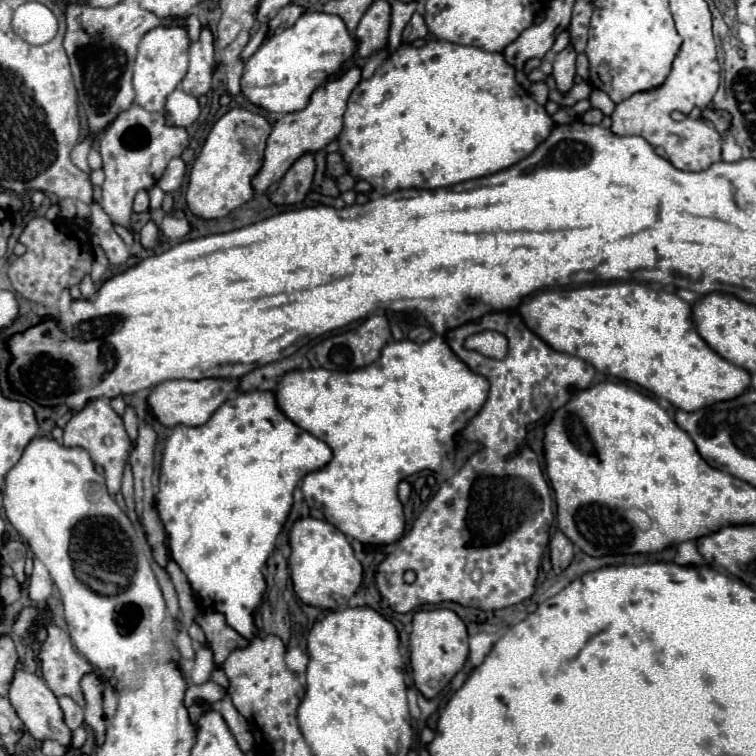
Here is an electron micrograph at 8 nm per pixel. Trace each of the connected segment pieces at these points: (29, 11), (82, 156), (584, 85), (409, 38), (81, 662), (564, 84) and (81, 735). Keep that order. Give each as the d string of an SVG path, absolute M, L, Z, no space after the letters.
M40 2L22 4L12 18L12 28L30 44L50 42L58 32L56 16Z
M86 138L86 142L76 144L74 150L72 150L72 154L70 154L74 166L78 166L78 168L80 168L82 172L86 172L86 174L90 174L90 168L88 168L88 164L86 164L86 156L88 156L90 148L92 148L92 138Z
M580 82L580 84L574 84L574 88L562 98L562 106L572 106L572 104L576 104L578 100L584 100L584 98L588 98L590 96L590 92L592 92L592 86L588 84L588 82Z
M414 12L414 16L410 18L408 26L404 28L402 40L404 40L404 42L414 42L416 38L424 38L426 34L428 34L428 28L426 28L426 24L424 24L424 18L422 18L418 12Z
M48 624L46 630L48 638L38 652L44 682L56 696L70 696L78 706L86 706L80 680L92 672L92 666L76 652L62 628Z
M564 48L560 54L554 56L554 70L552 76L556 80L556 90L566 94L572 84L574 84L574 76L576 76L576 52L574 48Z
M80 726L78 730L72 732L72 742L70 742L70 750L80 750L84 744L86 744L86 738L88 738L88 732L84 726Z

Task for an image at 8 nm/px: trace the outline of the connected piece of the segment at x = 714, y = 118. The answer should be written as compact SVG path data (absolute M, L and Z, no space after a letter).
M703 110L701 116L703 119L712 122L720 134L726 134L728 132L728 126L730 126L730 114L728 112Z

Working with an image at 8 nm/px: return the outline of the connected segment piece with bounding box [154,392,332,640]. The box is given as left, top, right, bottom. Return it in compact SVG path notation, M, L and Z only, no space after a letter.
M244 392L238 394L234 398L228 398L212 416L206 424L202 426L176 426L174 432L170 434L170 438L166 440L164 446L164 454L162 454L162 464L160 464L160 482L158 482L158 494L156 494L156 510L160 516L160 522L164 524L166 530L166 538L168 538L168 550L170 550L170 558L182 568L182 572L186 574L200 606L204 612L222 612L226 616L226 624L232 626L242 638L252 640L254 636L258 636L258 628L256 628L256 610L262 602L262 596L266 592L266 580L262 574L262 568L268 560L268 556L274 550L276 544L276 536L280 534L284 520L292 508L292 492L298 484L298 480L302 476L306 476L308 472L314 472L318 468L322 468L328 460L332 458L332 450L328 448L326 442L318 440L316 436L308 434L306 430L300 430L290 418L286 418L274 400L272 392Z

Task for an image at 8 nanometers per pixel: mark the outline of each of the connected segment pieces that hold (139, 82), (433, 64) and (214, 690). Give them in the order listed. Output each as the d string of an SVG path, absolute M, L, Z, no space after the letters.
M158 26L144 34L138 46L134 64L134 92L136 104L148 112L164 112L166 98L182 82L188 68L188 34L180 26Z
M430 40L422 48L414 48L412 44L402 44L400 50L396 50L396 54L392 54L392 58L388 58L388 62L384 62L384 66L380 66L380 70L376 70L376 74L372 78L362 80L354 88L354 92L348 100L348 110L344 114L344 128L338 136L338 144L340 144L342 158L350 166L350 174L356 180L370 182L370 186L378 194L390 194L390 192L402 190L402 188L420 188L420 190L446 188L446 186L454 186L454 184L466 182L466 180L474 180L474 178L482 178L482 176L490 176L500 170L506 170L506 168L514 166L516 162L524 160L528 154L532 154L536 150L536 146L542 144L550 136L552 126L554 126L554 122L546 114L544 106L536 104L534 98L516 82L514 70L512 70L512 66L508 66L504 62L502 54L484 52L476 46L460 46L460 44L452 44L452 42L444 42L444 40Z
M206 682L202 686L188 686L184 702L186 702L186 706L190 706L196 700L206 700L206 702L214 704L214 702L222 700L224 696L226 696L226 690L222 686L218 686L214 682Z

